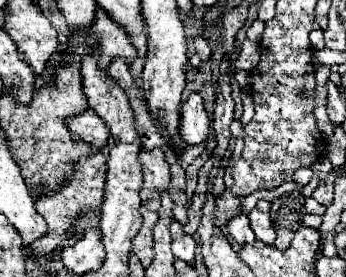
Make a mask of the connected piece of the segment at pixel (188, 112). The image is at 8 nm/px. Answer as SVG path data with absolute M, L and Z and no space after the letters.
M192 93L182 107L182 123L180 123L180 131L182 131L182 141L188 145L198 145L202 141L206 141L208 133L210 133L210 119L204 111L202 105L202 97L198 93Z

